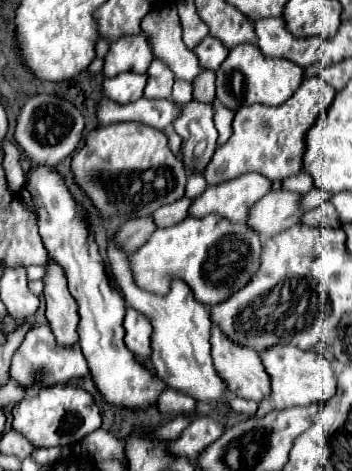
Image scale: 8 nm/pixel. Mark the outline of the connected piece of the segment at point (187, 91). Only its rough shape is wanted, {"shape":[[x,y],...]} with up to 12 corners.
{"shape":[[175,79],[173,101],[191,101],[191,83]]}

